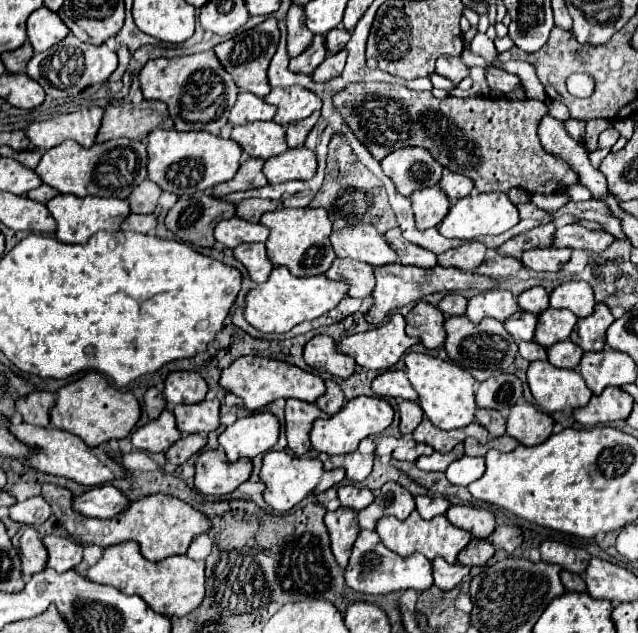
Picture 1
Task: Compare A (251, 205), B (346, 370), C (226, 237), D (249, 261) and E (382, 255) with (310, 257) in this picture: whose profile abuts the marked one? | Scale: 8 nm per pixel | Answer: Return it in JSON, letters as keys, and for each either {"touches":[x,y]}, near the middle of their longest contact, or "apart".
{"A":{"touches":[269,211]},"B":"apart","C":{"touches":[268,228]},"D":{"touches":[267,255]},"E":{"touches":[332,245]}}

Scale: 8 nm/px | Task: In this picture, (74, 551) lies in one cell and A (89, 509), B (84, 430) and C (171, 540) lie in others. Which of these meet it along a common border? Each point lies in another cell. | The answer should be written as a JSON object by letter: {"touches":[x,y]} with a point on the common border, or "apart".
{"A":"apart","B":"apart","C":{"touches":[76,540]}}

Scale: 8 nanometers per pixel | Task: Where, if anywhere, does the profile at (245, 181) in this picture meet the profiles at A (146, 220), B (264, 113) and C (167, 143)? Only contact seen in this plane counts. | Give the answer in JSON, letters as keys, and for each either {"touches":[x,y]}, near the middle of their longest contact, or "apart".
{"A":"apart","B":"apart","C":{"touches":[231,178]}}

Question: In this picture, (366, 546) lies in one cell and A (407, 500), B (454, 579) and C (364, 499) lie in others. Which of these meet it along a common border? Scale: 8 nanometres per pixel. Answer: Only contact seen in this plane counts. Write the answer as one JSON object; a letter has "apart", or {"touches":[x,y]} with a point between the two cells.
{"A":{"touches":[368,529]},"B":{"touches":[432,572]},"C":"apart"}

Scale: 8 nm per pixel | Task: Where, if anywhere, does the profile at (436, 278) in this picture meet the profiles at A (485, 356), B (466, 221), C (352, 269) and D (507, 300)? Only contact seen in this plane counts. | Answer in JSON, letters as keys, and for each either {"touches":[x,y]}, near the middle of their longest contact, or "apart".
{"A":"apart","B":"apart","C":{"touches":[375,281]},"D":{"touches":[488,289]}}

